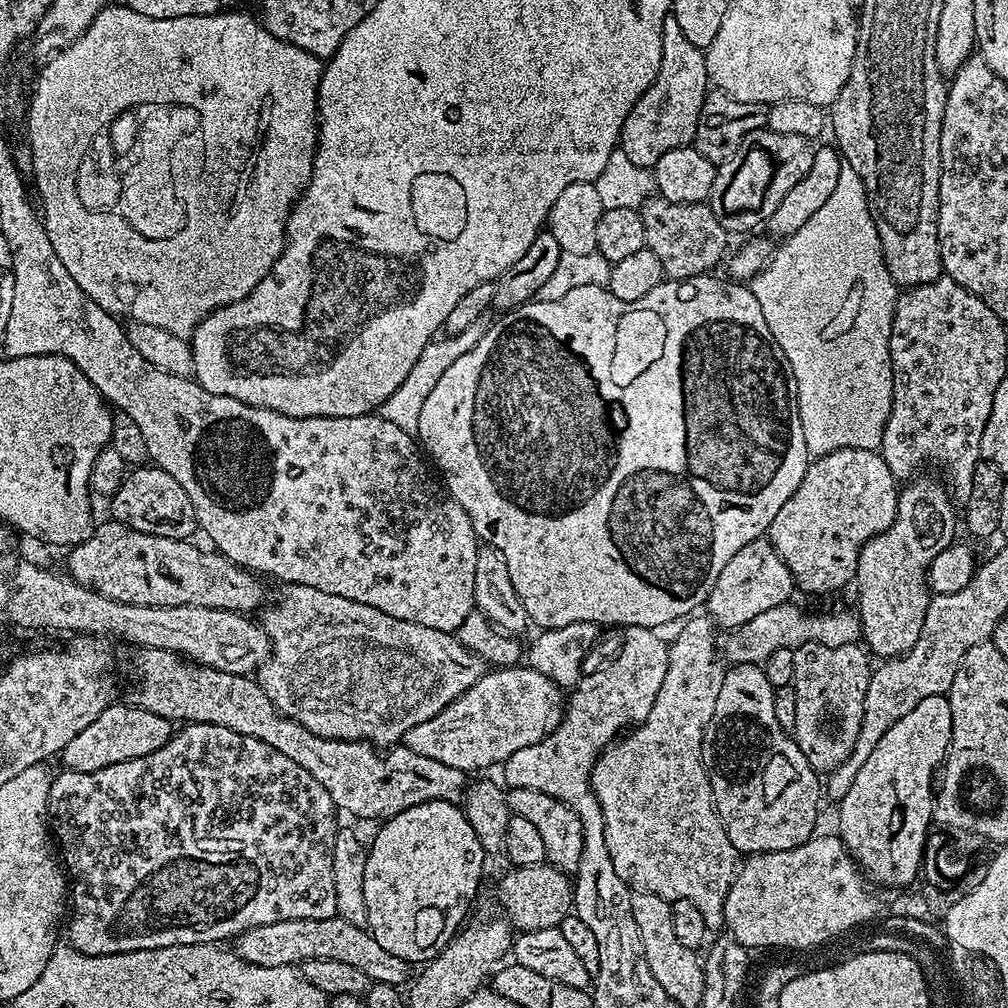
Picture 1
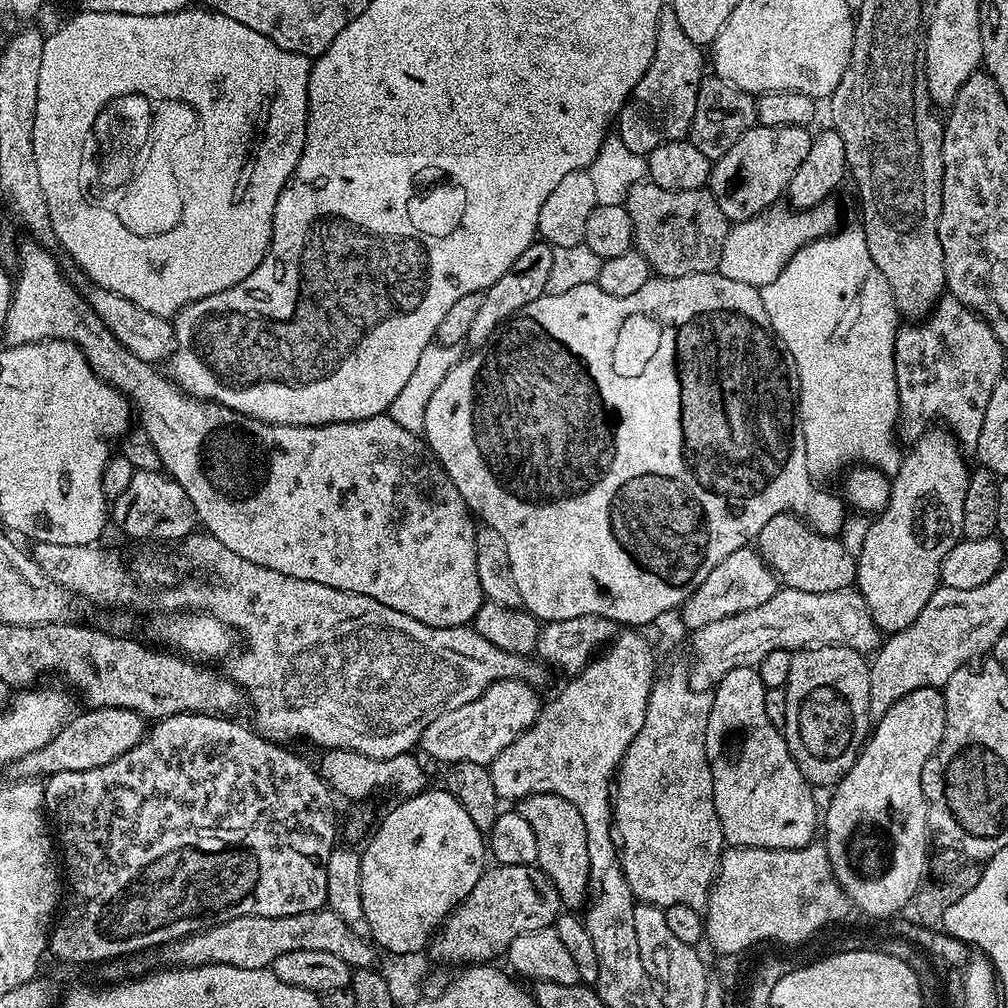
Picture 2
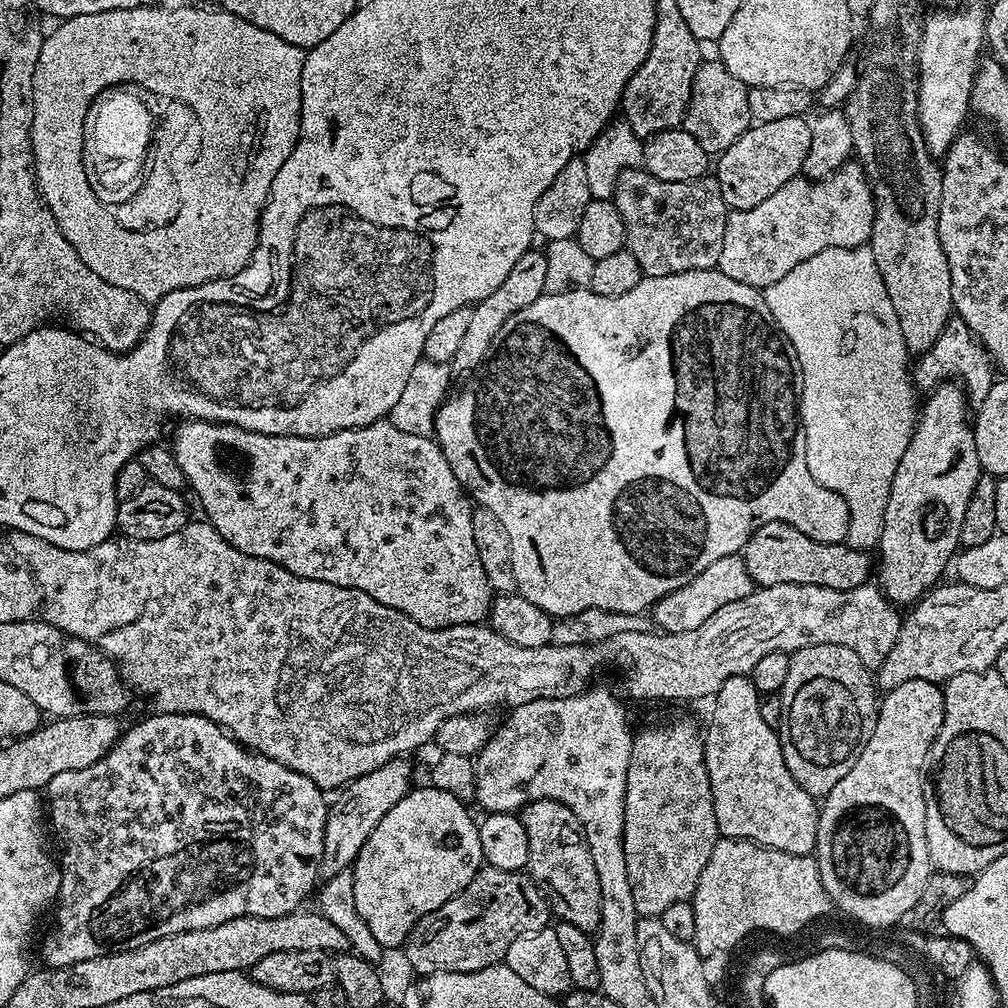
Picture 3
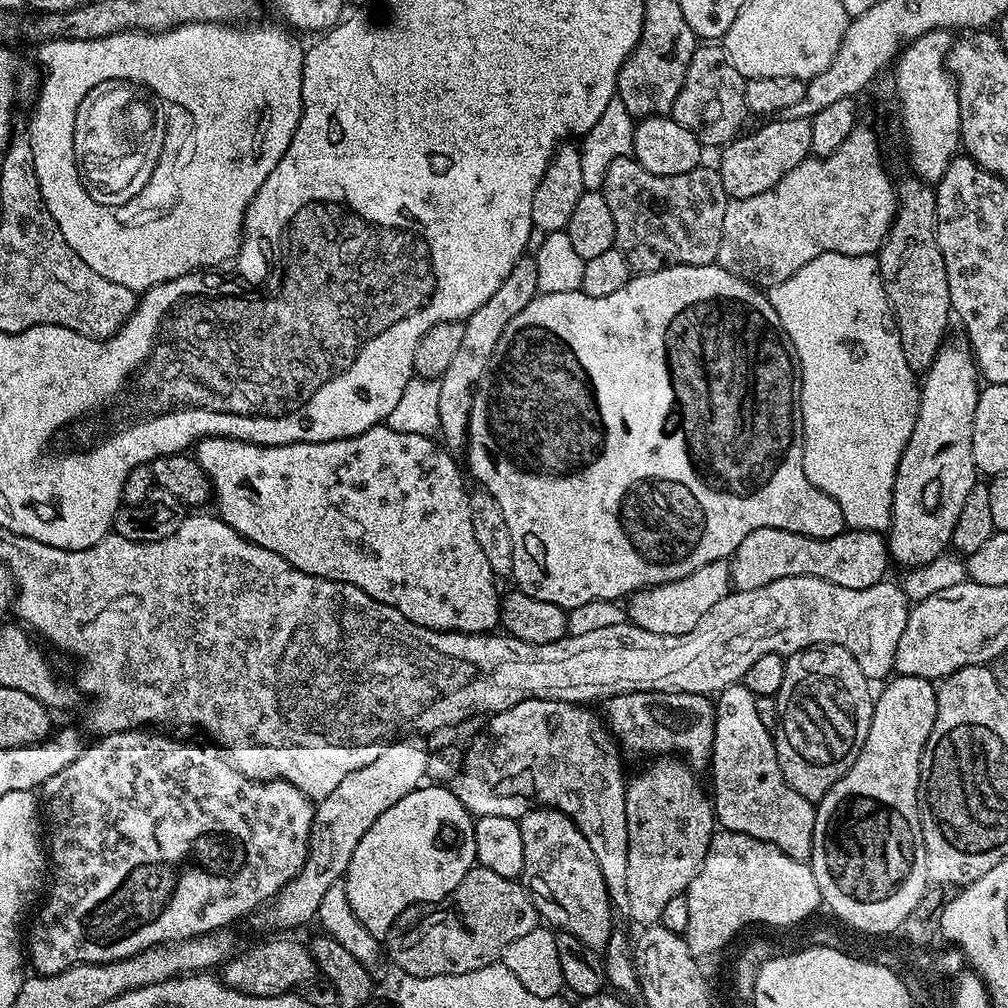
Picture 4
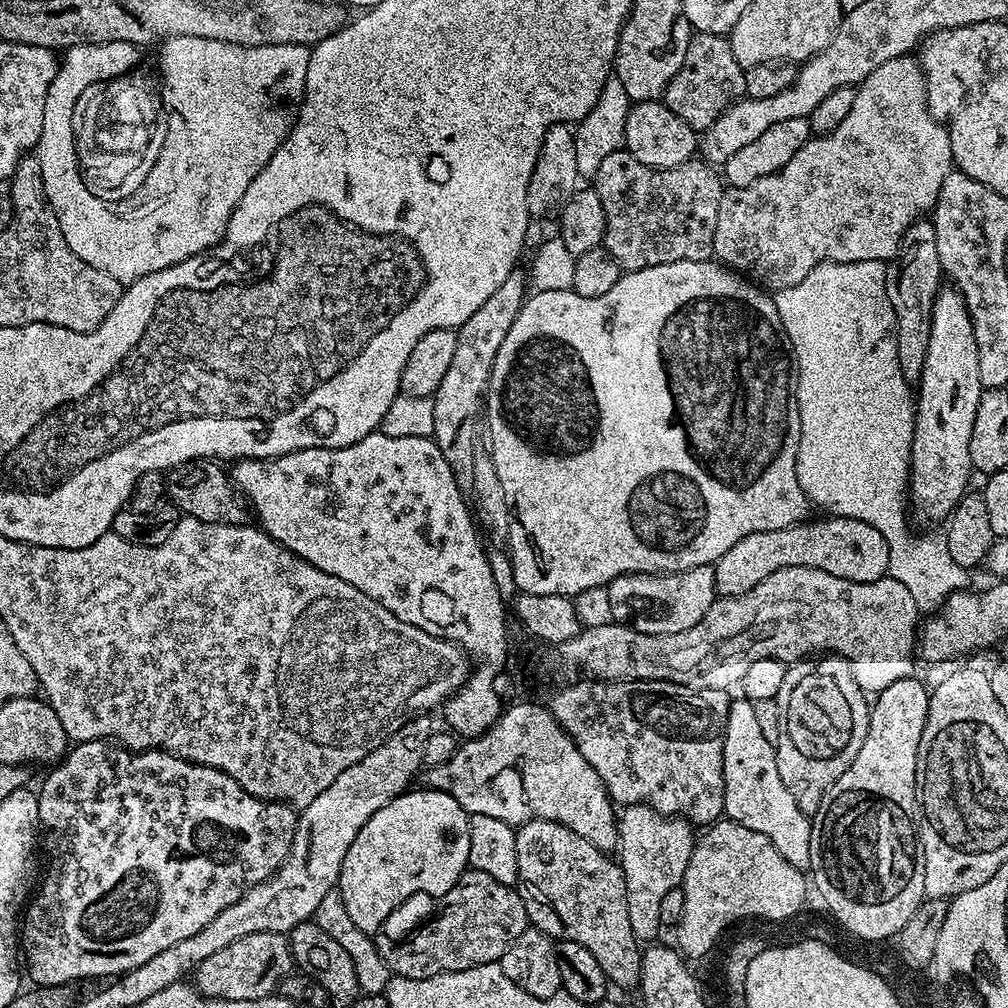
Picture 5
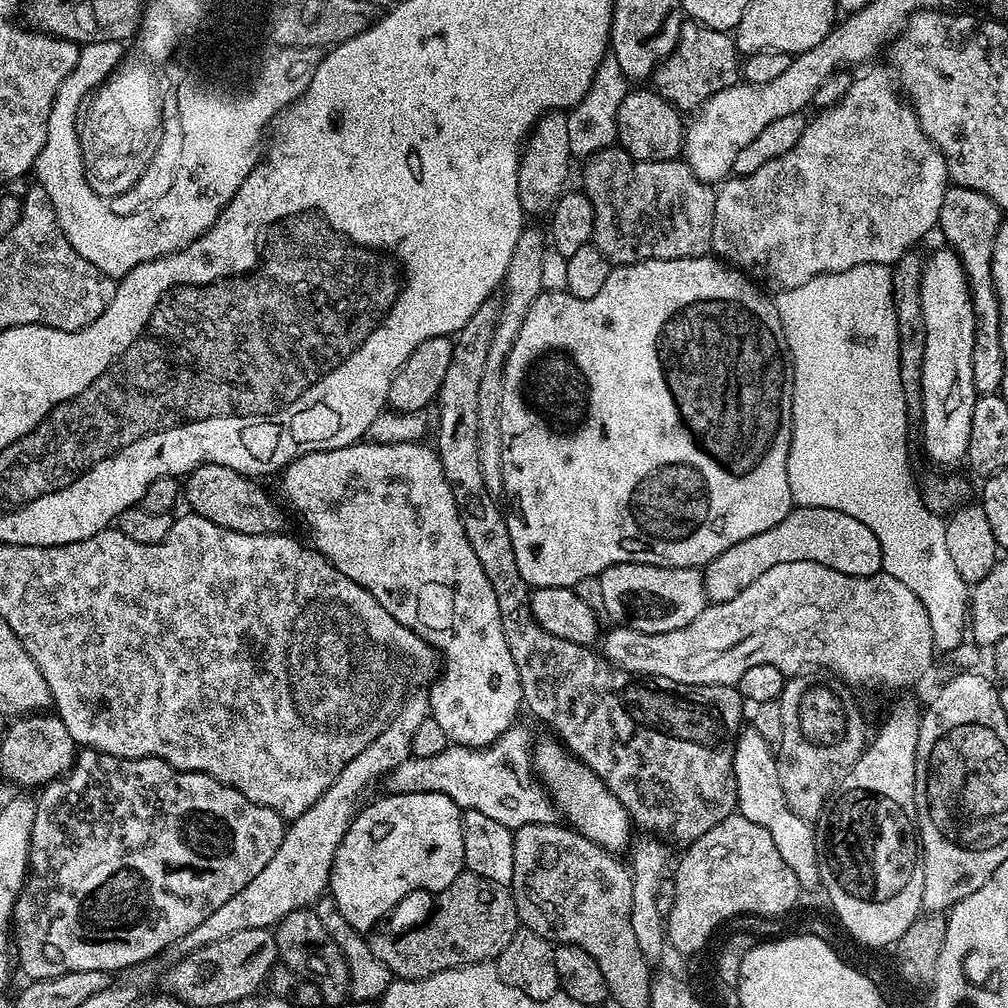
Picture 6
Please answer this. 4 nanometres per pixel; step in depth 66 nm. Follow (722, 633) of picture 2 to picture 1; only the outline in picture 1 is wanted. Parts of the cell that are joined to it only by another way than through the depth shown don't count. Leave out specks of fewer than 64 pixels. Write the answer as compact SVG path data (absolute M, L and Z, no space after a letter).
M796 602L779 604L766 614L758 614L758 618L750 618L740 628L733 628L727 633L728 641L723 641L722 656L729 665L760 664L767 656L774 654L779 648L796 649L803 644L825 644L826 646L842 646L855 644L861 639L860 617L855 611L847 612L840 608L837 612L820 612L811 616L803 612Z

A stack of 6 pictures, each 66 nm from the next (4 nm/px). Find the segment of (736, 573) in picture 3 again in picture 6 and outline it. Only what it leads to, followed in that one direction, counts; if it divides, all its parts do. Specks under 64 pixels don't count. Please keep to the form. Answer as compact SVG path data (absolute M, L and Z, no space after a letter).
M615 564L599 575L603 611L617 625L643 632L678 630L708 607L704 574L699 568L667 568L653 564Z

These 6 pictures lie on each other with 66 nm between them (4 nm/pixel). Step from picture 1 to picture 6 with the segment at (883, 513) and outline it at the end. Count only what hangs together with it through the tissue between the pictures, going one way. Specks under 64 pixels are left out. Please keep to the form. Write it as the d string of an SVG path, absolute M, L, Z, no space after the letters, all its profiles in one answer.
M796 506L778 526L770 526L762 534L754 534L754 538L730 546L730 550L704 565L704 589L709 601L721 604L738 598L754 578L781 562L818 562L842 574L875 576L882 569L882 546L870 526L858 522L858 518L850 518L850 514L842 514L842 510Z

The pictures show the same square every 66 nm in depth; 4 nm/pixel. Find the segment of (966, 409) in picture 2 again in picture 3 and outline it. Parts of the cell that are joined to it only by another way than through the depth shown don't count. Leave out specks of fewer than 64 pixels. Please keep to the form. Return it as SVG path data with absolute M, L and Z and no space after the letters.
M952 318L942 330L942 334L938 334L934 346L930 346L930 350L923 352L915 361L910 375L917 389L931 390L938 384L958 382L964 395L968 397L969 405L979 406L982 398L990 394L990 386L994 379L994 365L990 354L981 346L976 335L970 330L970 326L966 326L966 322L958 318Z

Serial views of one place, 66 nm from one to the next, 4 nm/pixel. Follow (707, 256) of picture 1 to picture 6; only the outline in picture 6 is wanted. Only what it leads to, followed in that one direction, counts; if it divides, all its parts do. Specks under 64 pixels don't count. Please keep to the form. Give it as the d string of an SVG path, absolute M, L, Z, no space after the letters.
M613 146L588 157L583 168L582 190L590 198L590 206L594 206L591 243L612 265L698 258L712 252L716 188L709 181L700 180L683 159L635 160L624 148Z

